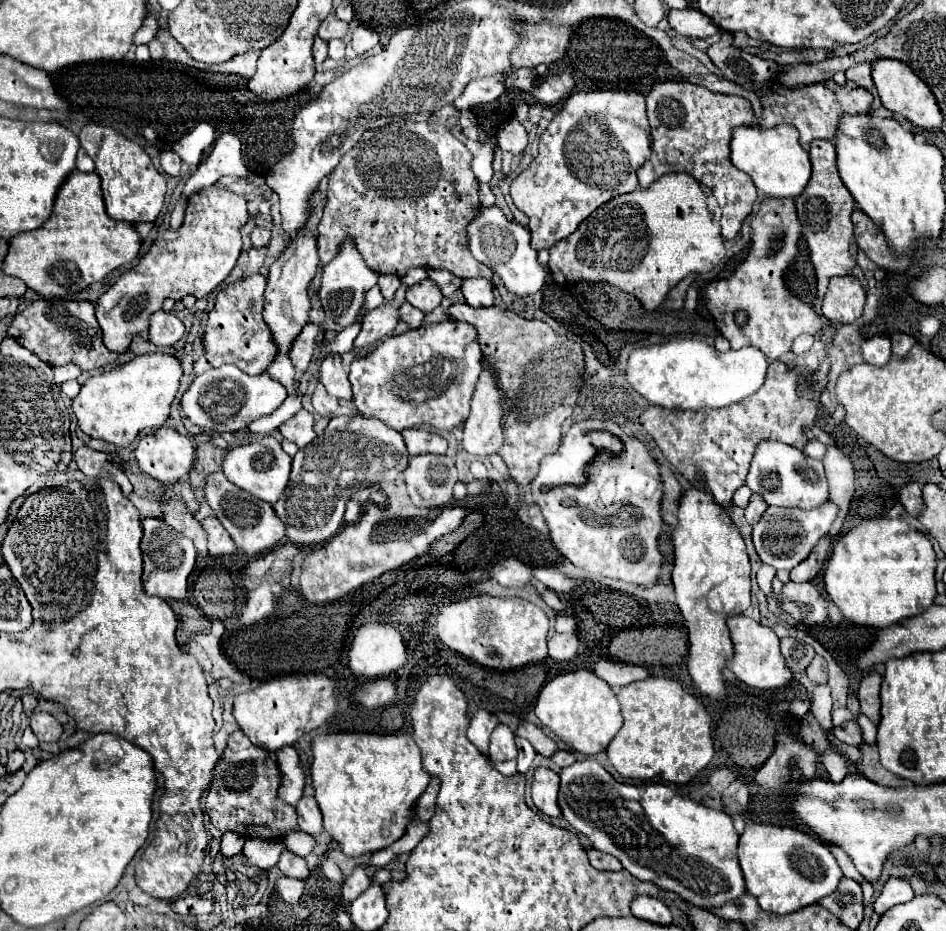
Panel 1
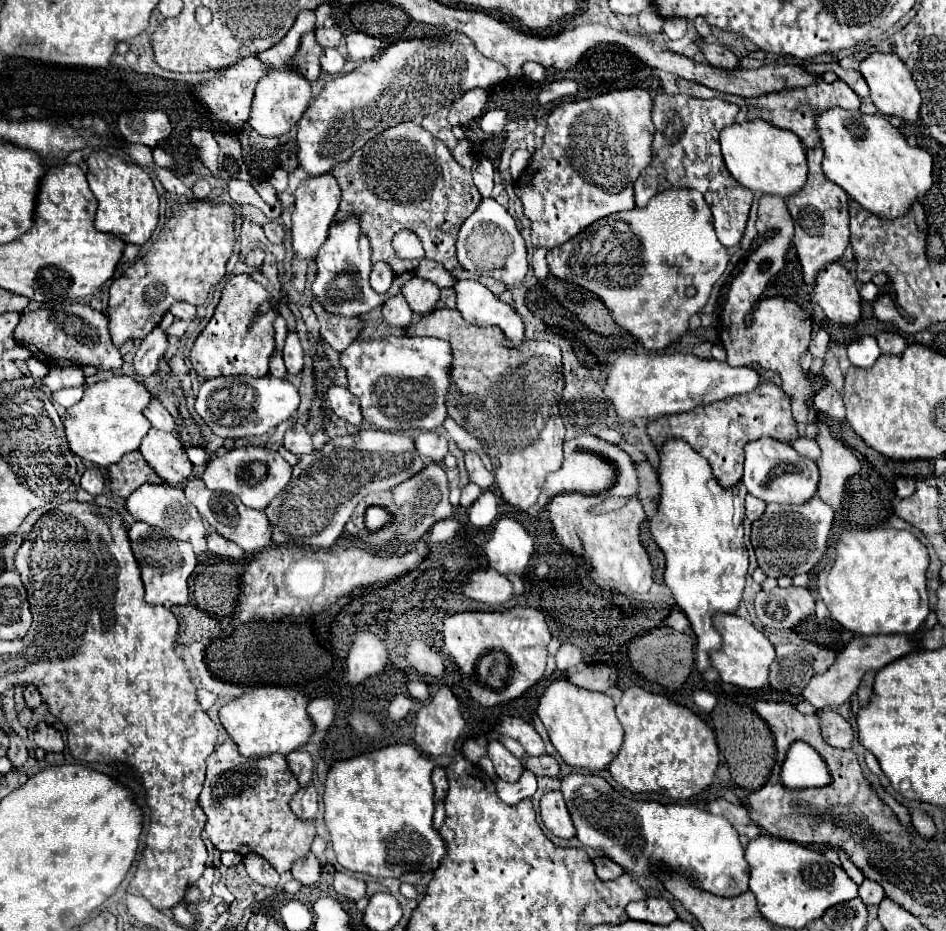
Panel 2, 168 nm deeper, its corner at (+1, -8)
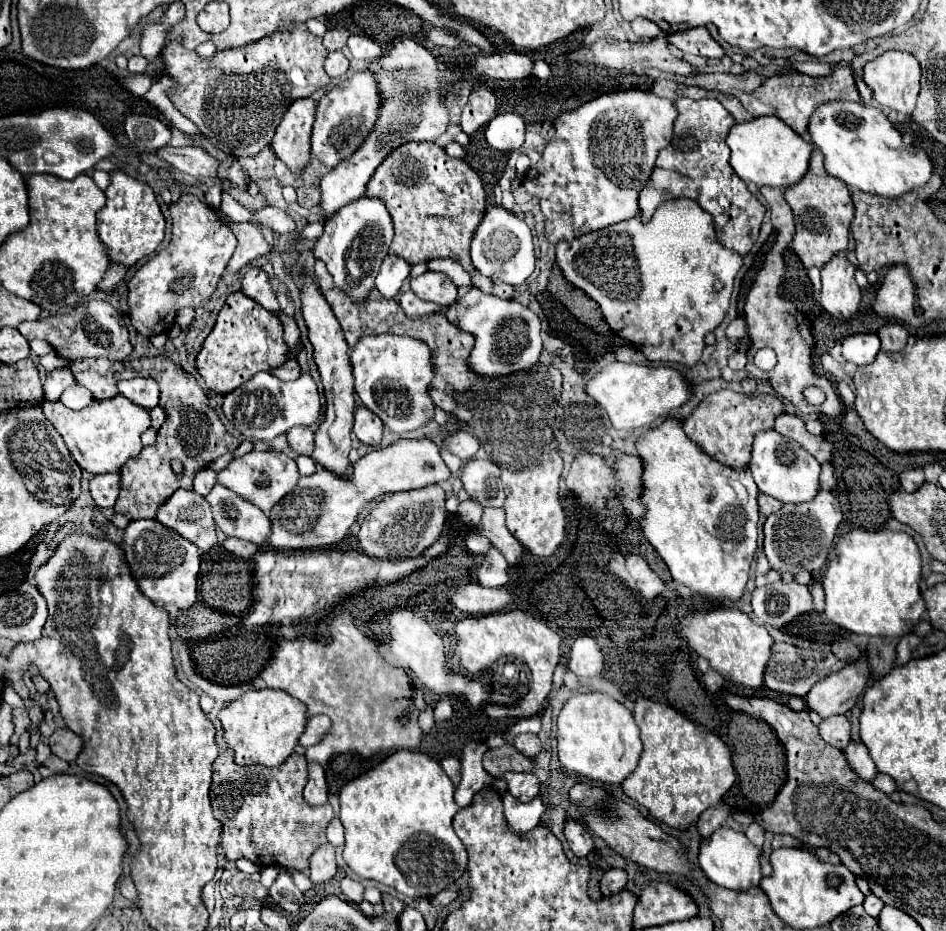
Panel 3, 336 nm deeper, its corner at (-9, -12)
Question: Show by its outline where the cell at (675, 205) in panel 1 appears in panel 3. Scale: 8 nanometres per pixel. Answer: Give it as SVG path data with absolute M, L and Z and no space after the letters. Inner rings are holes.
M677 198L663 202L647 224L641 224L639 218L631 218L571 242L559 242L557 264L571 284L599 304L611 330L639 348L651 362L695 366L701 360L705 334L713 332L729 310L733 278L743 266L743 258L717 242L711 214L695 200ZM715 280L723 282L723 290L715 290Z

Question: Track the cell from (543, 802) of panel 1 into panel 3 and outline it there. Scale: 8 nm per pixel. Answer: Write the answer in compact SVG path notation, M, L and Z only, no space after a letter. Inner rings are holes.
M577 820L565 822L565 838L567 838L567 842L577 858L587 858L589 852L595 850L595 844L593 844L589 830Z

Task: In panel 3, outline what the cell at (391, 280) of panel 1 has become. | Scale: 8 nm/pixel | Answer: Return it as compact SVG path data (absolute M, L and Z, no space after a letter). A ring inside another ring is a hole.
M387 254L381 268L379 268L375 286L385 298L393 298L399 294L401 284L409 276L409 272L411 272L411 266L405 260L401 260L399 256Z

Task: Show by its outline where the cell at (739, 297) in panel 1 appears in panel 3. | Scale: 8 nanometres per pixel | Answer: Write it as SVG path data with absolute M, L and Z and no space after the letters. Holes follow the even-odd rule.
M759 188L761 194L765 196L767 204L769 204L769 210L771 210L771 222L773 222L773 228L777 232L777 242L773 246L773 250L767 254L765 258L765 266L761 270L757 270L755 278L753 278L753 286L745 298L745 306L743 306L743 316L749 324L749 338L751 338L751 348L747 350L747 374L751 378L757 378L757 380L769 380L769 384L773 386L773 390L783 396L785 400L789 400L793 406L795 406L795 412L799 414L813 414L813 412L819 412L819 414L825 414L825 416L839 416L841 414L841 398L837 394L837 390L833 388L833 384L827 380L827 378L821 378L821 376L815 376L813 370L811 370L811 352L813 352L813 334L811 334L811 328L809 328L809 320L807 320L807 334L801 334L801 328L805 324L805 314L801 314L793 302L785 302L781 296L779 296L779 284L781 284L781 278L785 274L785 264L783 264L783 250L785 246L793 240L793 234L795 234L795 222L793 222L793 212L789 208L789 204L785 202L783 198L783 192L779 188ZM763 346L769 346L777 352L777 368L773 368L771 372L763 372L759 370L755 364L753 364L753 354L763 348ZM807 386L817 386L825 392L825 402L819 404L819 406L811 406L807 404L807 400L803 398L803 390Z

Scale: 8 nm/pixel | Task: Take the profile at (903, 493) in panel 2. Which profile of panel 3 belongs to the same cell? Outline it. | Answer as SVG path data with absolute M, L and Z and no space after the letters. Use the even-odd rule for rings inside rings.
M921 468L903 470L903 472L899 474L899 482L901 482L901 486L903 486L905 492L915 492L915 490L925 482L923 470L921 470Z

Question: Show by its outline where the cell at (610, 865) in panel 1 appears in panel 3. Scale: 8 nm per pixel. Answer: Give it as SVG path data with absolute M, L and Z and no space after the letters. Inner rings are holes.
M611 868L601 878L601 892L605 896L613 896L613 894L617 894L617 892L623 890L625 882L627 882L627 872L619 870L619 868Z

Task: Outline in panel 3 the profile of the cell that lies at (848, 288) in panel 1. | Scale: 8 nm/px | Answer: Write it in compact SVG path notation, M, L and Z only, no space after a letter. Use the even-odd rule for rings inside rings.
M835 256L823 266L820 275L821 309L837 320L849 320L855 316L861 302L861 290L855 282L855 266L845 256Z

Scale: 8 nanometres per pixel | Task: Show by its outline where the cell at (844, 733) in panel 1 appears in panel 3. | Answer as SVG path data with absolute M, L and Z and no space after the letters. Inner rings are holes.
M829 716L821 720L819 734L827 744L843 750L851 740L851 722L845 716Z

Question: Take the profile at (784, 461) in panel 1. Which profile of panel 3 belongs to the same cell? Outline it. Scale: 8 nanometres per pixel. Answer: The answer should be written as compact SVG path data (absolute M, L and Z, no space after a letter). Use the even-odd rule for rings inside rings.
M765 430L757 432L753 440L753 456L749 462L749 470L755 478L757 488L767 494L777 498L779 502L809 502L815 498L819 490L819 472L821 466L819 462L797 442L787 440L783 434L777 430Z

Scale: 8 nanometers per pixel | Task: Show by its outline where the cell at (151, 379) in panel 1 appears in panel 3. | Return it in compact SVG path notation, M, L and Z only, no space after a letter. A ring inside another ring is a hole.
M123 394L109 400L93 400L93 404L83 410L69 410L61 402L43 402L41 408L47 420L65 440L73 460L89 474L119 472L129 458L141 452L141 434L151 426L149 410L139 408Z

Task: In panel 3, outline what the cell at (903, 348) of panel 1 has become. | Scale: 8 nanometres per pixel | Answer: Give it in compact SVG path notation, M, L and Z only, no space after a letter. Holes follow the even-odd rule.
M885 324L883 328L879 328L877 332L879 340L881 340L881 348L887 350L887 352L897 352L897 350L903 350L905 344L907 344L907 330L901 326L901 324Z

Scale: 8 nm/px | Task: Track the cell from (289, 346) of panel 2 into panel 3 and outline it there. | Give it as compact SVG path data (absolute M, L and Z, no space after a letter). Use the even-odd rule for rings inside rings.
M289 358L283 366L271 368L271 370L269 370L269 374L277 376L277 378L279 378L279 380L283 380L283 382L289 382L289 380L297 380L297 378L299 378L299 374L301 374L301 366L299 366L299 362L297 362L297 360Z

